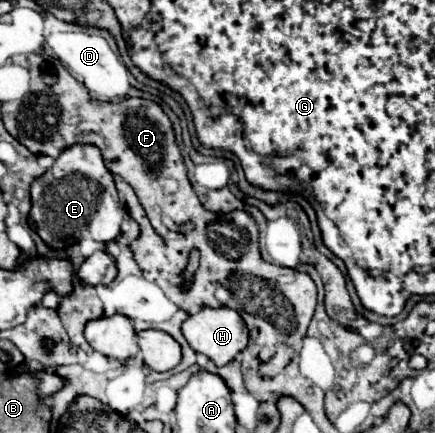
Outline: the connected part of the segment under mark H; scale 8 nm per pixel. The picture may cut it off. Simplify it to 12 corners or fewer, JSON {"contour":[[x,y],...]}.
{"contour":[[228,306],[184,320],[188,344],[224,366],[248,344],[246,322]]}

